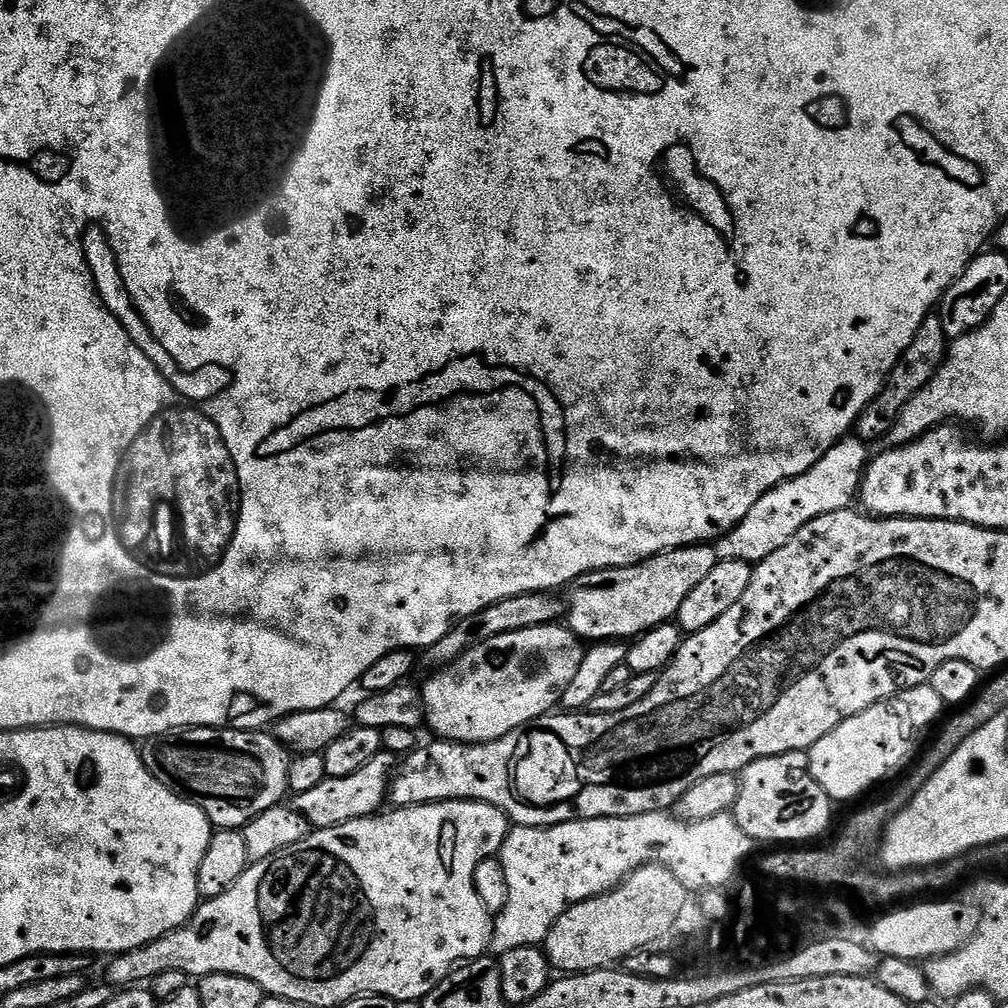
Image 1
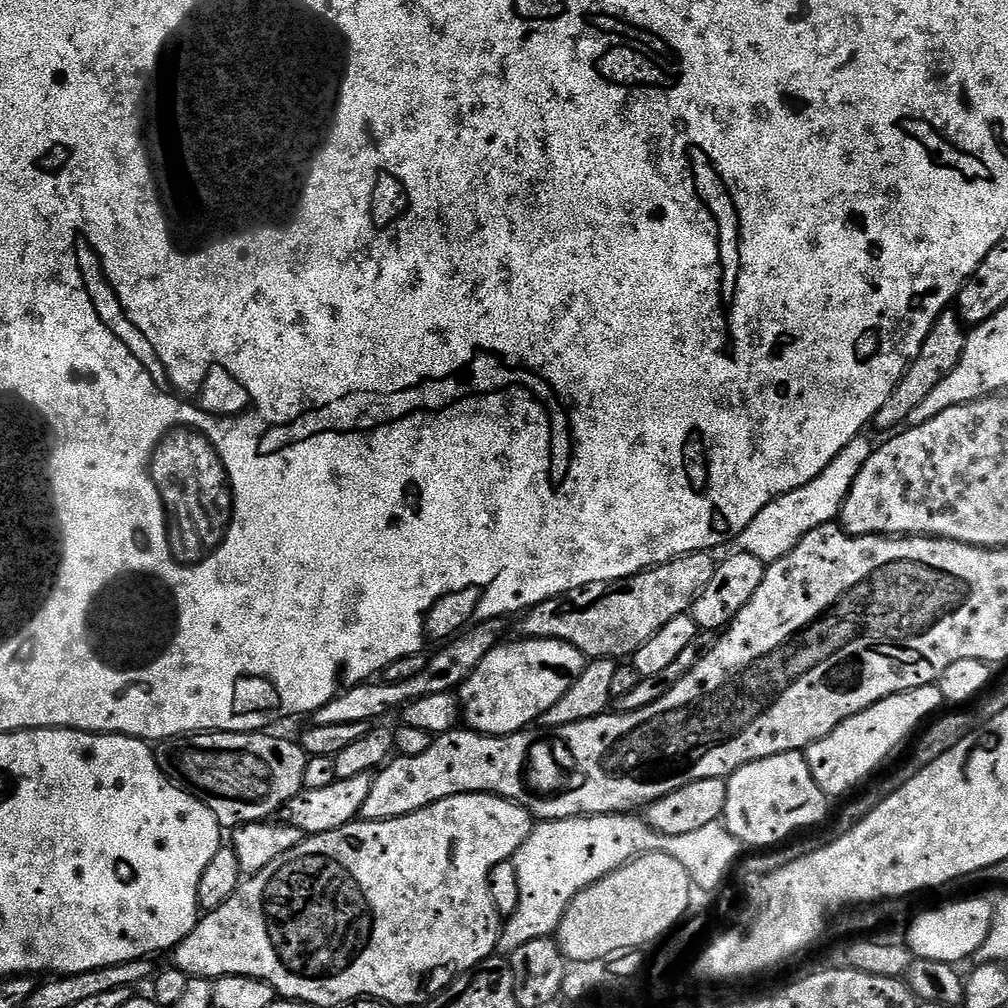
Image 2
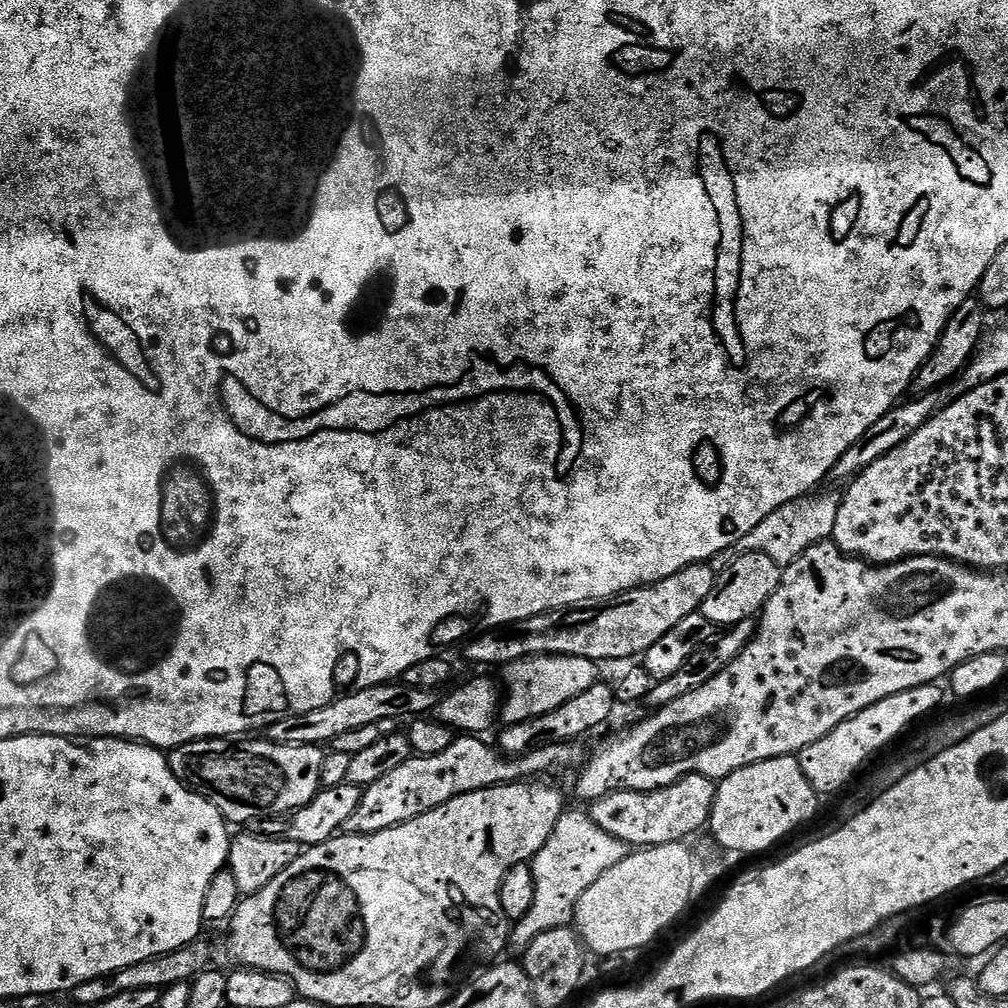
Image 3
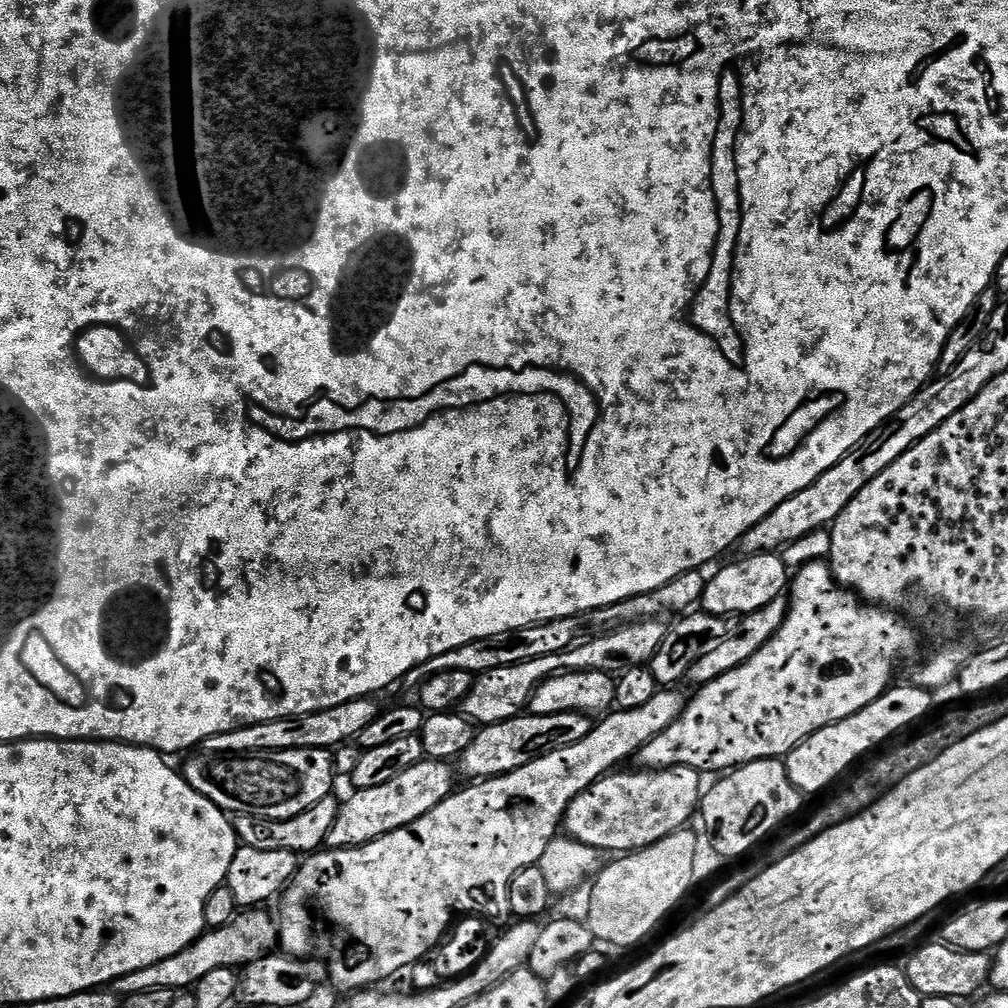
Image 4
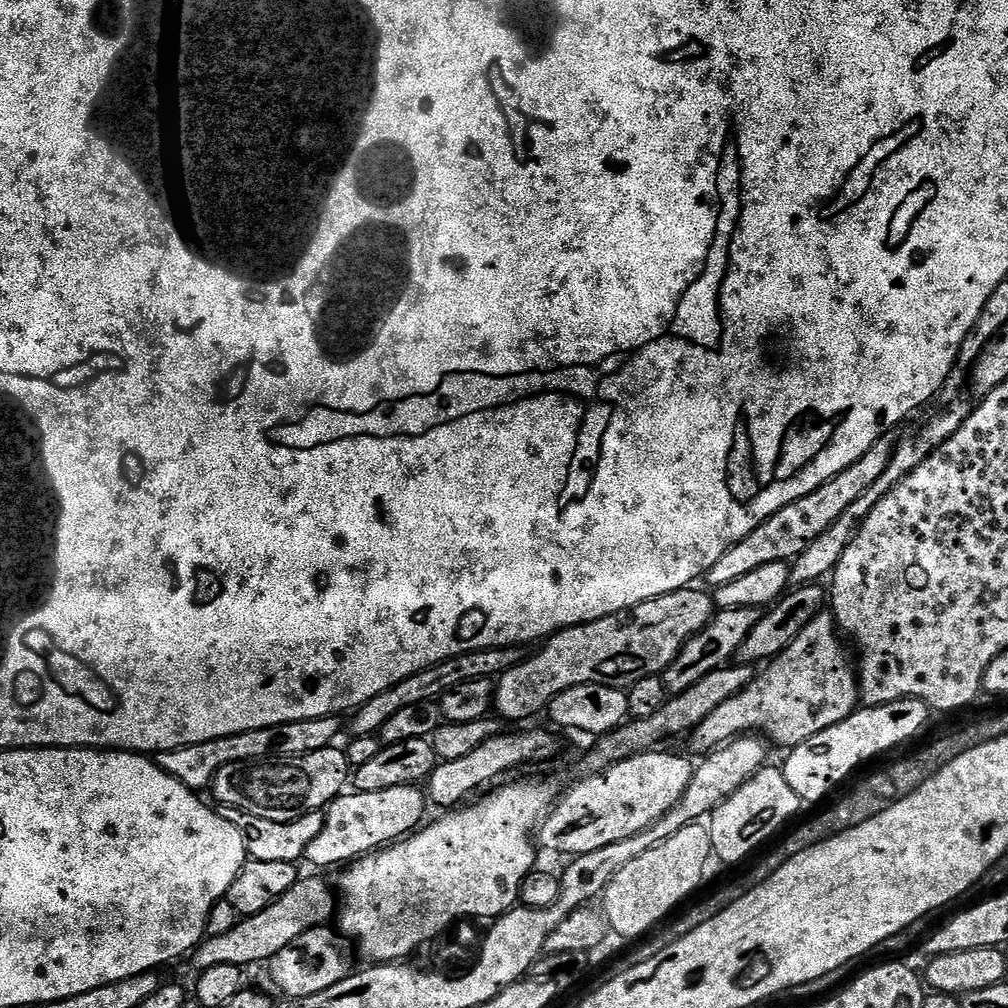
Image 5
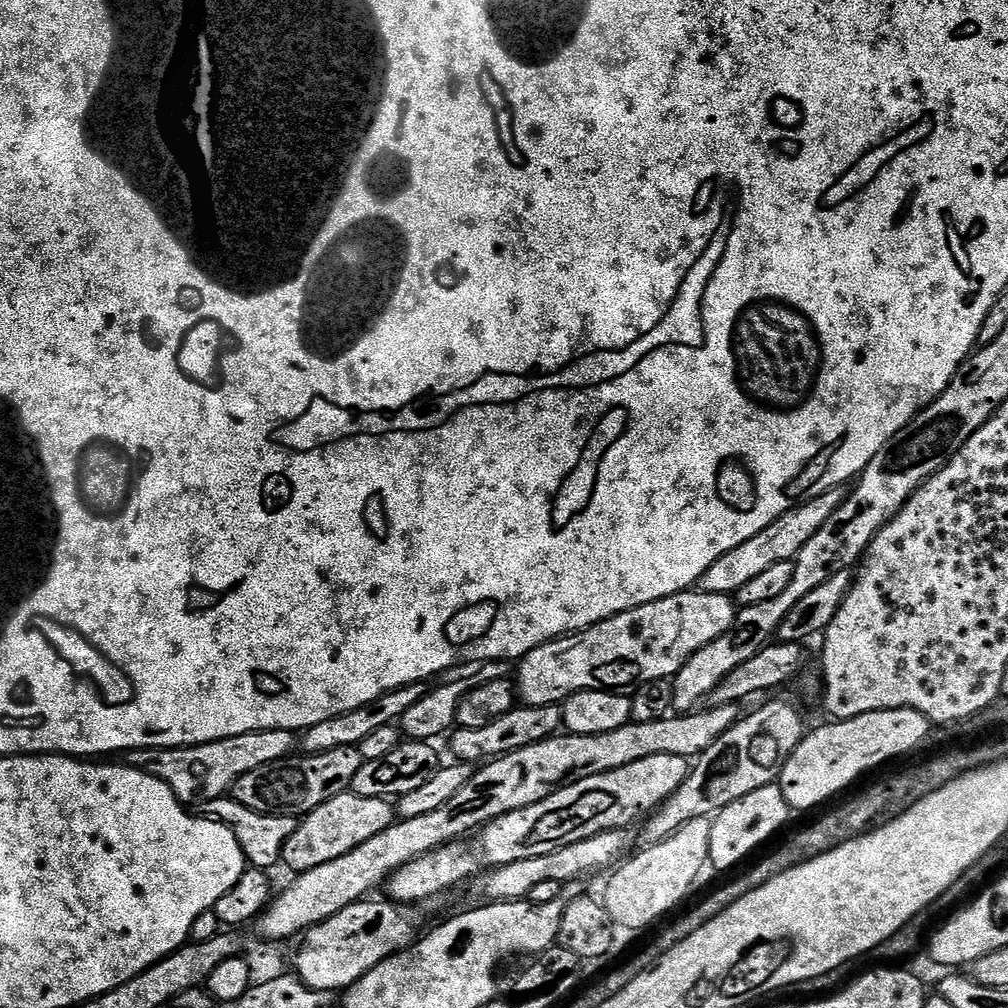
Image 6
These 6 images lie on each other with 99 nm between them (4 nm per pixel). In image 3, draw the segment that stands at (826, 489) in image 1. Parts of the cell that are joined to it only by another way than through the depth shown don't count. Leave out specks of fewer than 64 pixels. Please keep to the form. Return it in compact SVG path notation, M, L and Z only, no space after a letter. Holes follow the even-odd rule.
M824 492L821 496L816 495L809 494L791 500L786 506L774 510L774 514L762 518L762 522L758 522L758 526L754 526L754 530L750 530L750 534L740 540L739 551L766 554L774 558L776 564L787 566L793 564L806 550L810 550L810 546L831 540L834 521L838 519L841 493Z

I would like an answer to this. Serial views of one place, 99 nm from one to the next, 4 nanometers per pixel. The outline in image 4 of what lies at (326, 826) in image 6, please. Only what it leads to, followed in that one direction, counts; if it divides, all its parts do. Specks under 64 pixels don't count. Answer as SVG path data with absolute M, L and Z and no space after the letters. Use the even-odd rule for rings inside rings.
M425 758L410 766L410 770L398 774L398 778L390 778L383 786L355 789L351 793L353 796L340 805L338 818L334 818L334 826L330 826L327 847L357 848L382 838L382 834L409 828L415 820L422 818L422 814L434 810L434 806L452 795L457 787L456 780L458 776L451 763Z

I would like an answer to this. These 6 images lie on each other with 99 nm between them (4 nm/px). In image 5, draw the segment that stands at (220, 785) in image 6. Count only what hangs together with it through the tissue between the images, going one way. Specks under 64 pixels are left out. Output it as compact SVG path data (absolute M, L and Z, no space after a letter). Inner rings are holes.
M323 716L313 720L299 720L289 724L279 724L269 728L250 730L242 734L234 734L226 738L218 738L201 744L191 744L185 748L175 748L169 752L157 752L154 759L156 765L163 772L170 774L178 782L193 790L207 789L211 785L218 770L230 762L242 762L243 760L266 760L269 756L305 756L311 752L317 752L329 747L332 740L342 732L341 717Z

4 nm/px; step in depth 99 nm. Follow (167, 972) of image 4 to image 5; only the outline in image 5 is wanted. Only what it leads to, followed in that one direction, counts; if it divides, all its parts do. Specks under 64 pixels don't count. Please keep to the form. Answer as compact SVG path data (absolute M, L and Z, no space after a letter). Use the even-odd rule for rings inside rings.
M297 879L286 894L282 894L266 910L262 910L253 916L245 916L237 919L236 924L226 934L217 936L208 936L196 945L191 953L190 961L196 967L197 973L210 970L210 966L226 966L227 964L239 964L249 966L248 964L260 964L277 956L290 942L294 942L307 932L309 928L317 923L320 911L324 908L324 903L328 900L328 888L320 880Z

